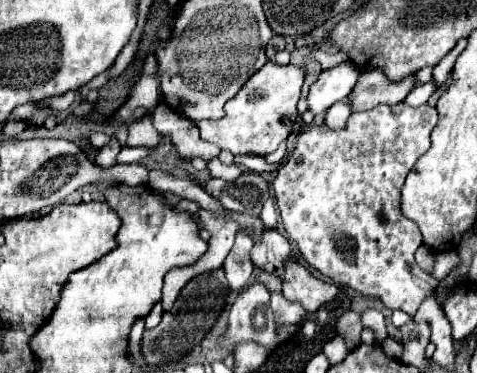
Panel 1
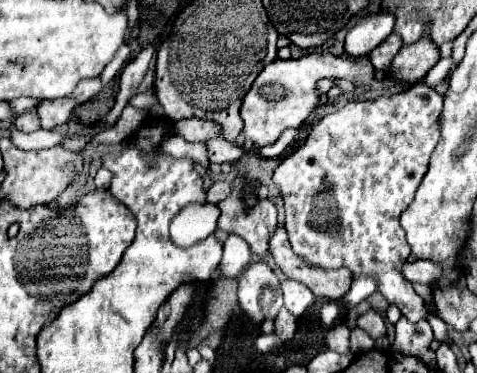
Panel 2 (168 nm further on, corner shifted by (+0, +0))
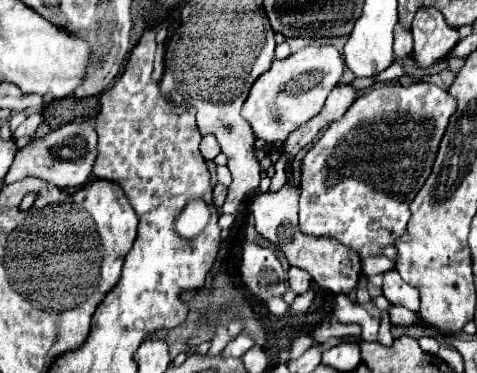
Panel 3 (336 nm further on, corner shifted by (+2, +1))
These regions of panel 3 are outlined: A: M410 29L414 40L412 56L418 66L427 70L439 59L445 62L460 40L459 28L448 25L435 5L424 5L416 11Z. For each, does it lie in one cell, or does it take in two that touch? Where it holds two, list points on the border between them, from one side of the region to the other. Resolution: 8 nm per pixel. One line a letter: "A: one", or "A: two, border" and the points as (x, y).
A: one

